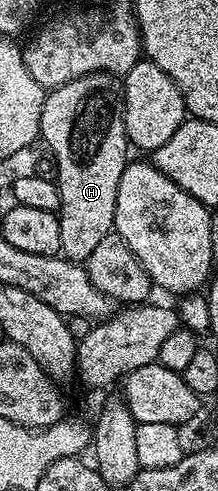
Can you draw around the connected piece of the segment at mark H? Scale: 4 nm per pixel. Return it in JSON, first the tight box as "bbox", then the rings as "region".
{"bbox":[39,73,129,263],"region":[[[90,73],[81,79],[73,79],[61,87],[50,90],[44,96],[39,137],[48,145],[55,159],[55,171],[59,187],[59,230],[62,256],[76,263],[86,262],[93,250],[112,233],[115,227],[115,208],[117,207],[117,183],[129,163],[127,149],[129,142],[123,122],[123,94],[118,76],[110,73]]]}

